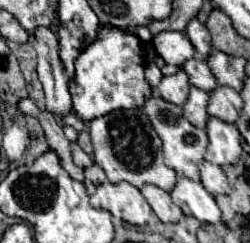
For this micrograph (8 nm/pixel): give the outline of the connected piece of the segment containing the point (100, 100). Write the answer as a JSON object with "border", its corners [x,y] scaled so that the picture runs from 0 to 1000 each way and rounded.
{"border":[[[412,111],[388,169],[348,185],[300,251],[300,325],[276,333],[276,374],[292,399],[292,449],[332,498],[436,473],[468,449],[556,449],[580,399],[604,391],[604,358],[580,333],[580,243],[564,210],[564,169],[500,136],[492,119]]]}

